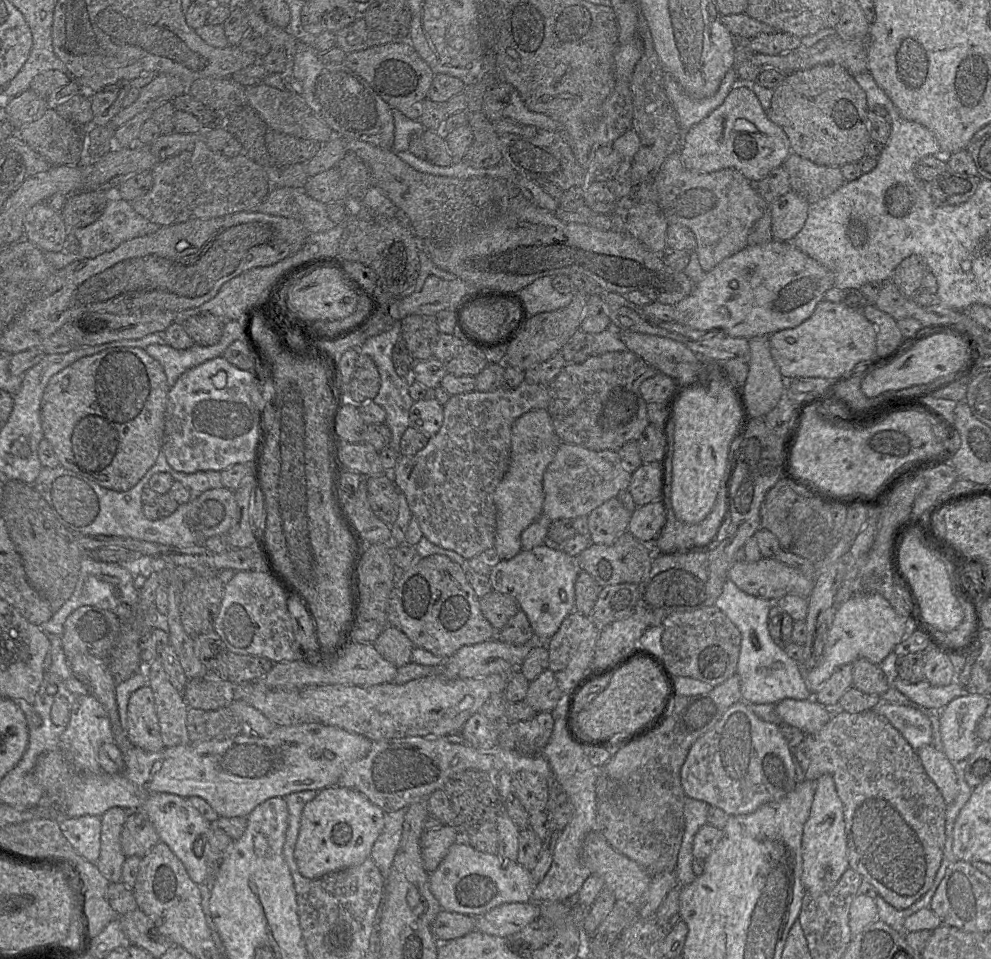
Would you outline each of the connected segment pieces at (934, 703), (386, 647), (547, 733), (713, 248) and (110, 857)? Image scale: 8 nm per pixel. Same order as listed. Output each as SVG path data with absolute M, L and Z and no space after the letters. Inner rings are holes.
M897 677L893 686L913 705L925 711L940 712L950 701L966 693L958 681L946 686L933 686L925 679L918 683L908 683Z
M386 626L373 643L378 653L397 668L411 662L414 648L412 641L399 629Z
M536 713L529 720L510 722L508 728L499 734L498 748L521 755L541 755L552 735L553 729L553 713Z
M680 151L664 160L653 180L658 205L668 225L681 224L694 233L694 251L706 273L748 245L750 229L770 207L757 192L754 183L737 169L724 168L709 173L689 170L682 161Z
M113 807L101 816L100 856L96 865L109 882L122 881L122 866L126 856L120 837L129 812L121 807Z

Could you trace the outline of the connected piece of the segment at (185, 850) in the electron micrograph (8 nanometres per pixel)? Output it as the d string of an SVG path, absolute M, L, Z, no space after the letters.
M150 793L140 807L153 823L160 841L167 844L171 851L184 865L189 877L196 884L208 882L210 879L209 866L200 852L194 852L194 843L203 835L206 835L211 823L195 809L187 798L170 793Z

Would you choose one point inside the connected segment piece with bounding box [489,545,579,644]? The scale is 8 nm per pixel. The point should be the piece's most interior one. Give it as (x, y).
(542, 580)

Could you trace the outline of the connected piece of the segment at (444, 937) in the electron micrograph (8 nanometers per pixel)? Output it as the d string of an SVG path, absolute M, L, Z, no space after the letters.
M441 910L432 922L432 932L439 943L463 937L475 929L475 917Z

